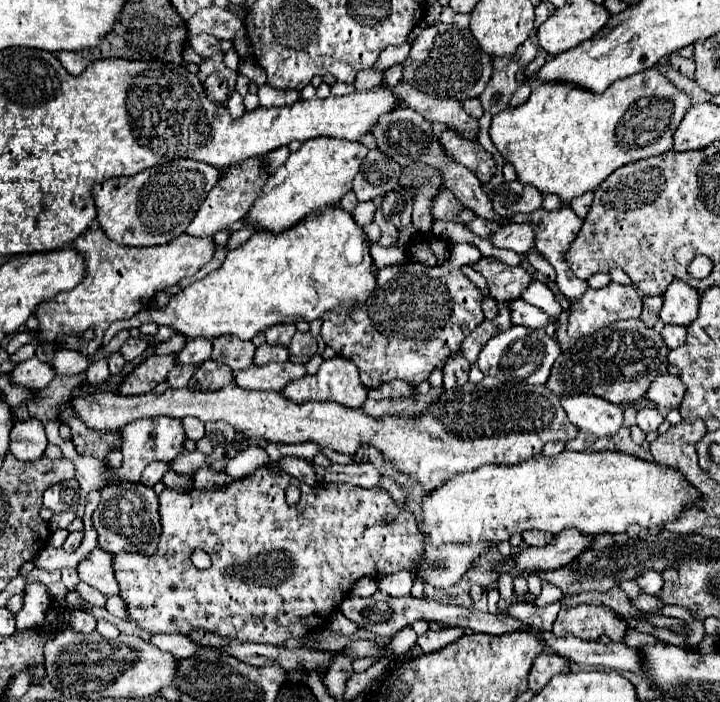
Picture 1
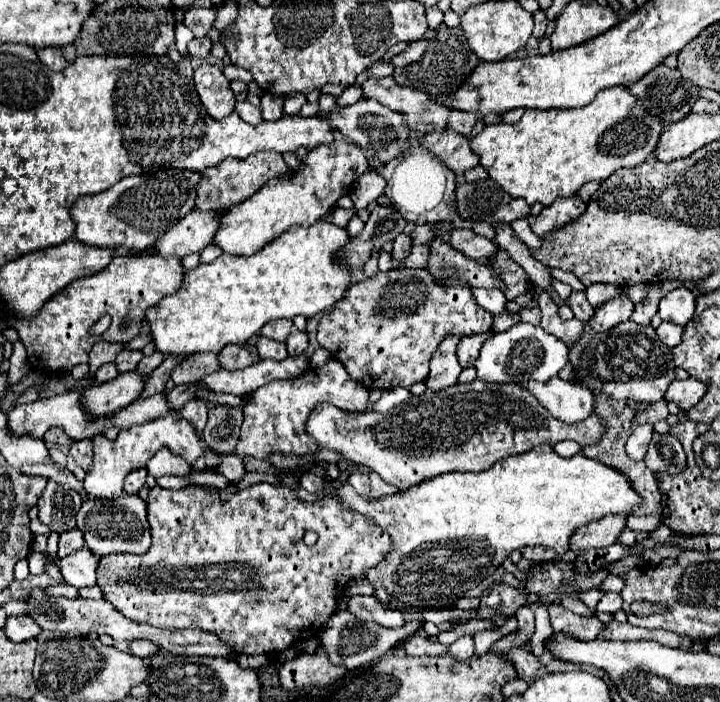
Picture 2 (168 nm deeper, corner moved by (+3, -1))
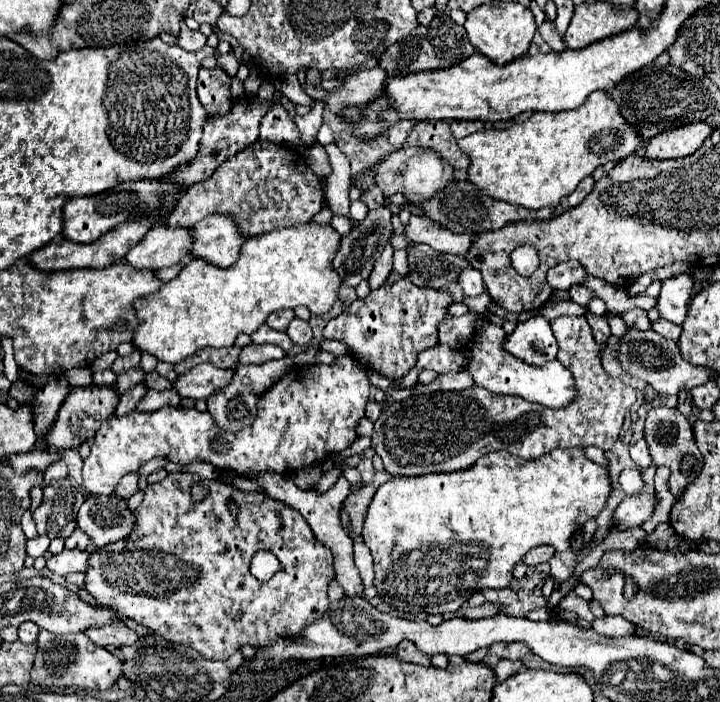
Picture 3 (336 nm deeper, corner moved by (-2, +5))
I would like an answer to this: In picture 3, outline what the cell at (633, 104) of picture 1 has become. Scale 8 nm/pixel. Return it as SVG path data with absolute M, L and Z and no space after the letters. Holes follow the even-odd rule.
M594 91L586 103L574 111L532 113L532 117L524 123L516 123L510 129L482 129L460 139L458 145L472 161L468 167L468 181L494 199L522 205L532 211L540 207L556 207L560 199L570 195L584 177L594 173L594 169L606 163L620 163L646 147L636 127L620 115L620 105L606 91Z

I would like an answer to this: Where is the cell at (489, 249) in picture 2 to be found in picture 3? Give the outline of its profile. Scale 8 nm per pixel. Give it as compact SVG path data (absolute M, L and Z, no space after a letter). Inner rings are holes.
M412 215L410 223L406 227L406 239L410 243L426 243L436 251L466 255L472 247L474 235L472 233L454 233L426 215L422 215L422 217Z

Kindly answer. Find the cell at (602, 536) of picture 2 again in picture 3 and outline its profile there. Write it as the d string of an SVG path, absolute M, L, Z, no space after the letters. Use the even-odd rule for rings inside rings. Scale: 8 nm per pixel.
M638 493L638 495L626 497L614 511L616 527L628 529L628 527L642 525L652 515L654 505L656 505L656 497L648 495L648 493Z

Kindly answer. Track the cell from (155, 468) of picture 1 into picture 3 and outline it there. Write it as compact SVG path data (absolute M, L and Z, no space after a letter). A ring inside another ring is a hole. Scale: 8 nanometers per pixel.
M128 473L116 487L116 495L128 499L132 497L136 491L138 491L138 481L140 481L140 475L138 473Z

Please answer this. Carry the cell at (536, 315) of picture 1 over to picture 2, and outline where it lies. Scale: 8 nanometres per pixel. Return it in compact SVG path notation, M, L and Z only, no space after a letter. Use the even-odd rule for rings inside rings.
M473 289L473 295L475 295L475 301L477 305L481 305L483 309L487 309L489 313L505 313L505 295L501 289Z

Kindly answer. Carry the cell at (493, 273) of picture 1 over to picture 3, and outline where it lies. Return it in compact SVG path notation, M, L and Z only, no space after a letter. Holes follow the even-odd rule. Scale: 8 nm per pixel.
M412 245L408 249L408 275L412 283L432 289L446 289L458 281L460 273L470 267L464 255L440 253L428 245Z

